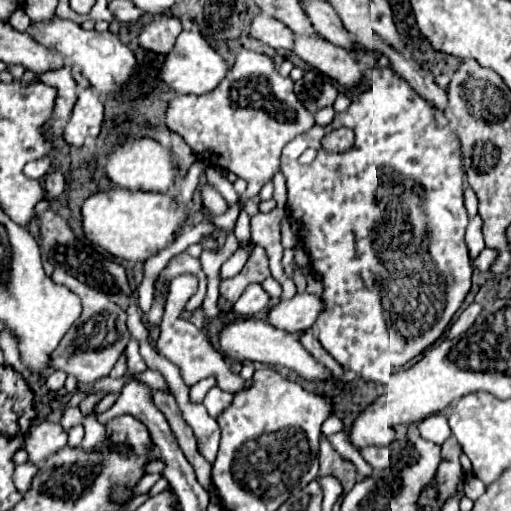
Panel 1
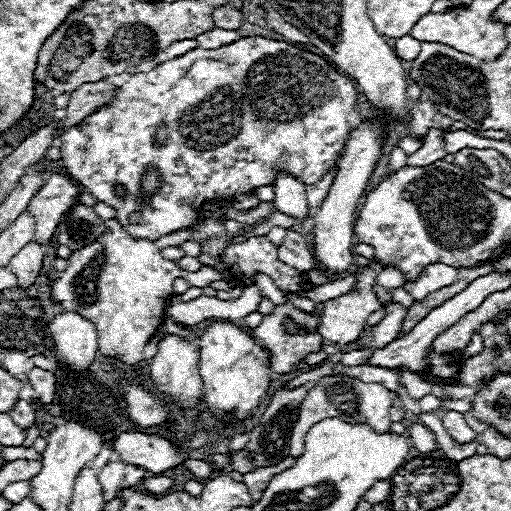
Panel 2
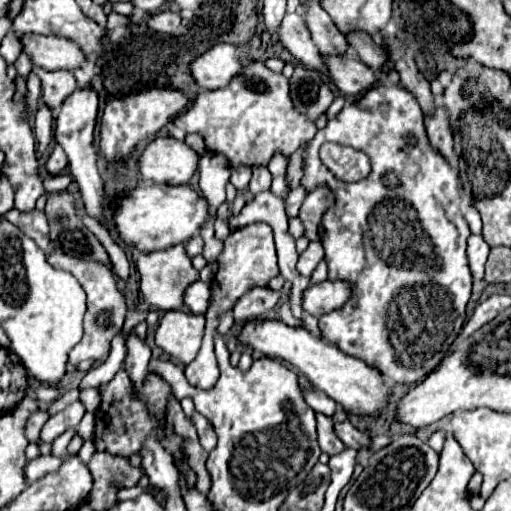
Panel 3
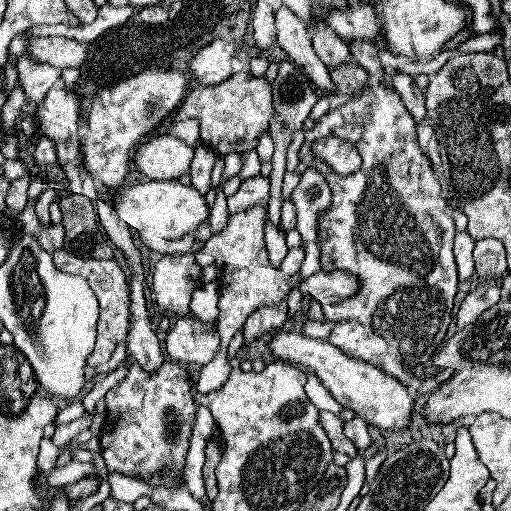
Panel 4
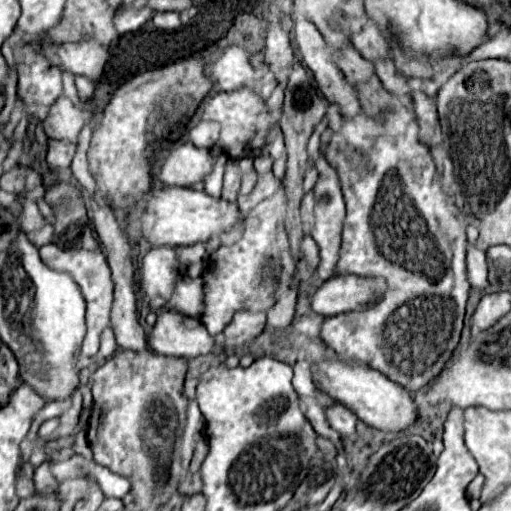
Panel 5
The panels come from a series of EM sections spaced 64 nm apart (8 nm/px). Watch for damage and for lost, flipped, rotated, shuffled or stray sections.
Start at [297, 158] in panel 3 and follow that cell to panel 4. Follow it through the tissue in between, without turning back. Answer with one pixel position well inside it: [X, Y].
[293, 155]

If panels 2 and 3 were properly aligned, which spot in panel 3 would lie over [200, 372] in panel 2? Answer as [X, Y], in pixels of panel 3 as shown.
[150, 182]

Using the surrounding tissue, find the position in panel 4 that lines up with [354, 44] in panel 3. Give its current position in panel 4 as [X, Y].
[341, 38]

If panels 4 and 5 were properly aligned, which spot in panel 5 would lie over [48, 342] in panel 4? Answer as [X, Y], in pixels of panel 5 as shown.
[35, 336]

